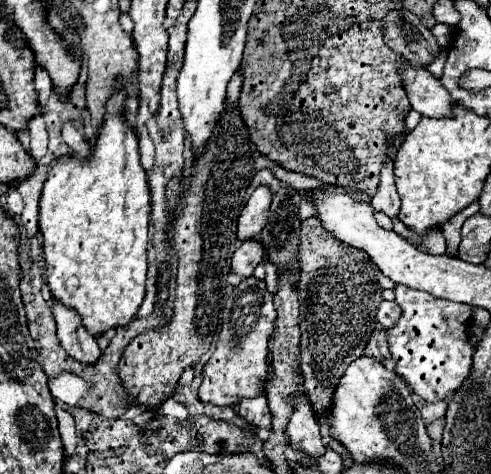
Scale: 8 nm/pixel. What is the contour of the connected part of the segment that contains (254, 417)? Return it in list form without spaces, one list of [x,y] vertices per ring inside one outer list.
[[[256,396],[252,400],[242,400],[238,404],[238,414],[244,416],[248,420],[248,424],[252,424],[252,428],[256,428],[256,430],[270,428],[272,414],[268,410],[268,400],[264,396]]]

